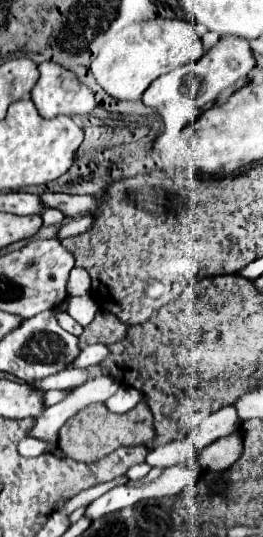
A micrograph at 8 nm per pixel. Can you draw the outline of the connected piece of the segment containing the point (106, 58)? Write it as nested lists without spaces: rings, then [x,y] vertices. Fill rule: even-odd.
[[[148,19],[122,29],[116,37],[104,43],[100,53],[92,61],[92,73],[96,77],[96,83],[110,97],[120,101],[138,101],[154,79],[176,67],[198,61],[204,53],[206,49],[202,45],[202,39],[190,21]]]

